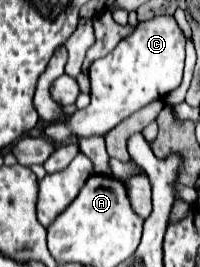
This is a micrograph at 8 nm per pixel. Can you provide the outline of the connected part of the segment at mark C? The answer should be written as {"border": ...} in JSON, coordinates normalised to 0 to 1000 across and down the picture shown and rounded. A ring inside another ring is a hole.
{"border":[[[800,60],[740,82],[700,82],[660,127],[640,127],[620,150],[590,157],[590,172],[520,217],[480,225],[450,247],[450,307],[460,307],[460,345],[450,345],[450,390],[420,412],[380,412],[360,434],[260,457],[220,479],[220,509],[280,539],[310,539],[360,509],[410,517],[410,509],[520,509],[540,502],[570,472],[590,472],[620,442],[650,427],[690,419],[700,404],[740,397],[760,375],[810,375],[850,337],[890,330],[910,307],[910,262],[920,262],[920,127],[890,105],[880,75],[860,60]]]}

